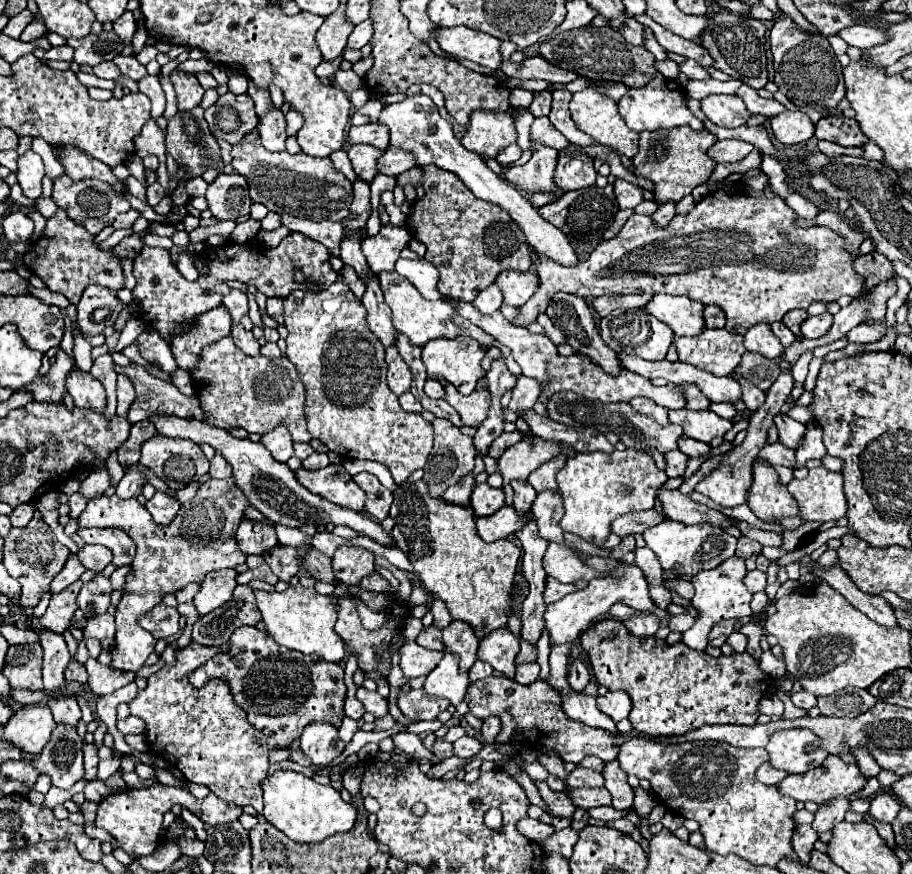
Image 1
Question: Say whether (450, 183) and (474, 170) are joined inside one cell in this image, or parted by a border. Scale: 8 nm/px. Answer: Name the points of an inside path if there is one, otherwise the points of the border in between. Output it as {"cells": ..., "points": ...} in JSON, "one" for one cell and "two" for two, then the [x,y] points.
{"cells":"two","points":[[423,167],[433,164],[438,166],[438,168],[455,172],[460,177],[460,180],[474,193],[474,196],[496,204]]}

